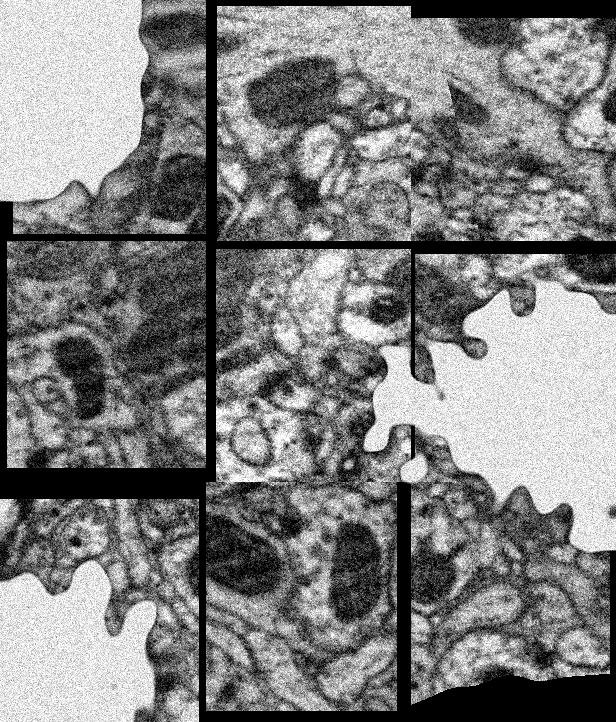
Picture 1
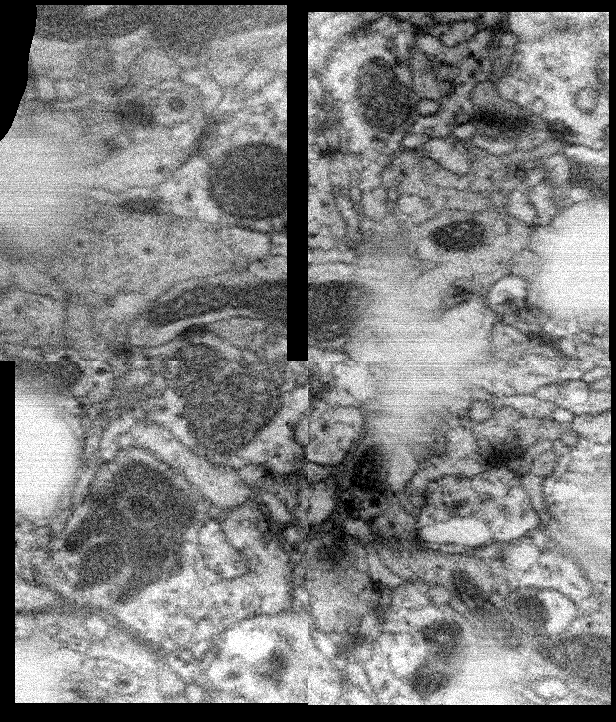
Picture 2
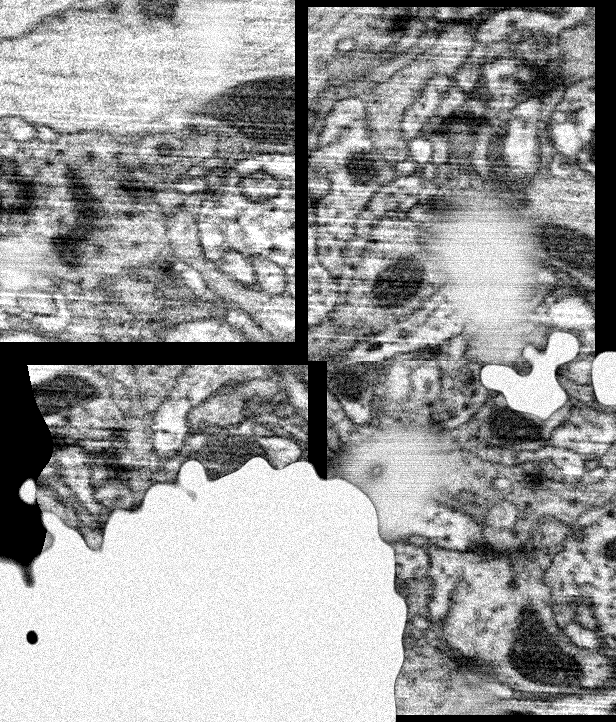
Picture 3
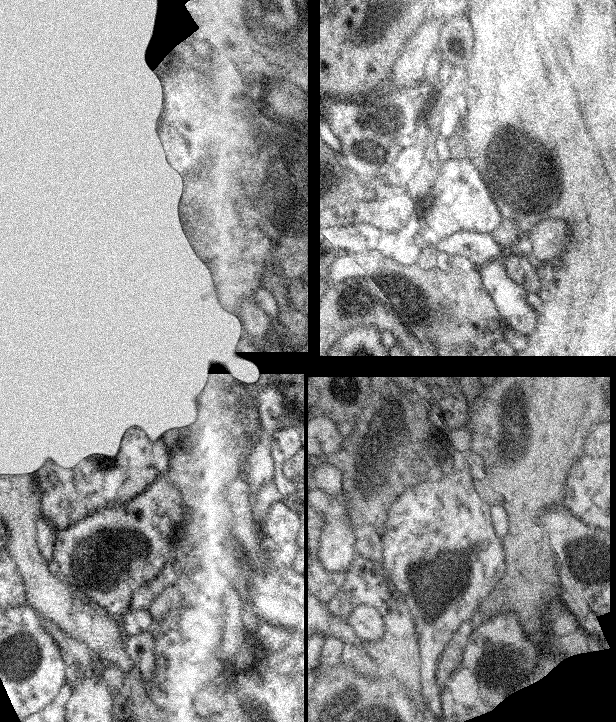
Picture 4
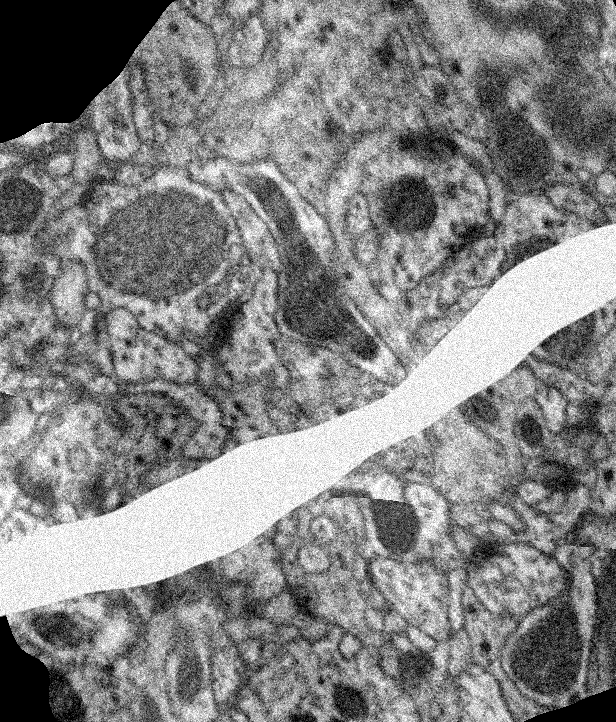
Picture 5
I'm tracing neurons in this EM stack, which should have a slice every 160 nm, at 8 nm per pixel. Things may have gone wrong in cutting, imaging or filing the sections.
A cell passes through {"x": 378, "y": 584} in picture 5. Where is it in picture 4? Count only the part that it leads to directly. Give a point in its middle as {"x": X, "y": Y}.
{"x": 323, "y": 585}

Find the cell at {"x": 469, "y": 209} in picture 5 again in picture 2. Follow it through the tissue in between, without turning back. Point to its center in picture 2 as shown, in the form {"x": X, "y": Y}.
{"x": 256, "y": 168}

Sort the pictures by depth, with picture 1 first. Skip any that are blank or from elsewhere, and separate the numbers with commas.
1, 4, 3, 5, 2

